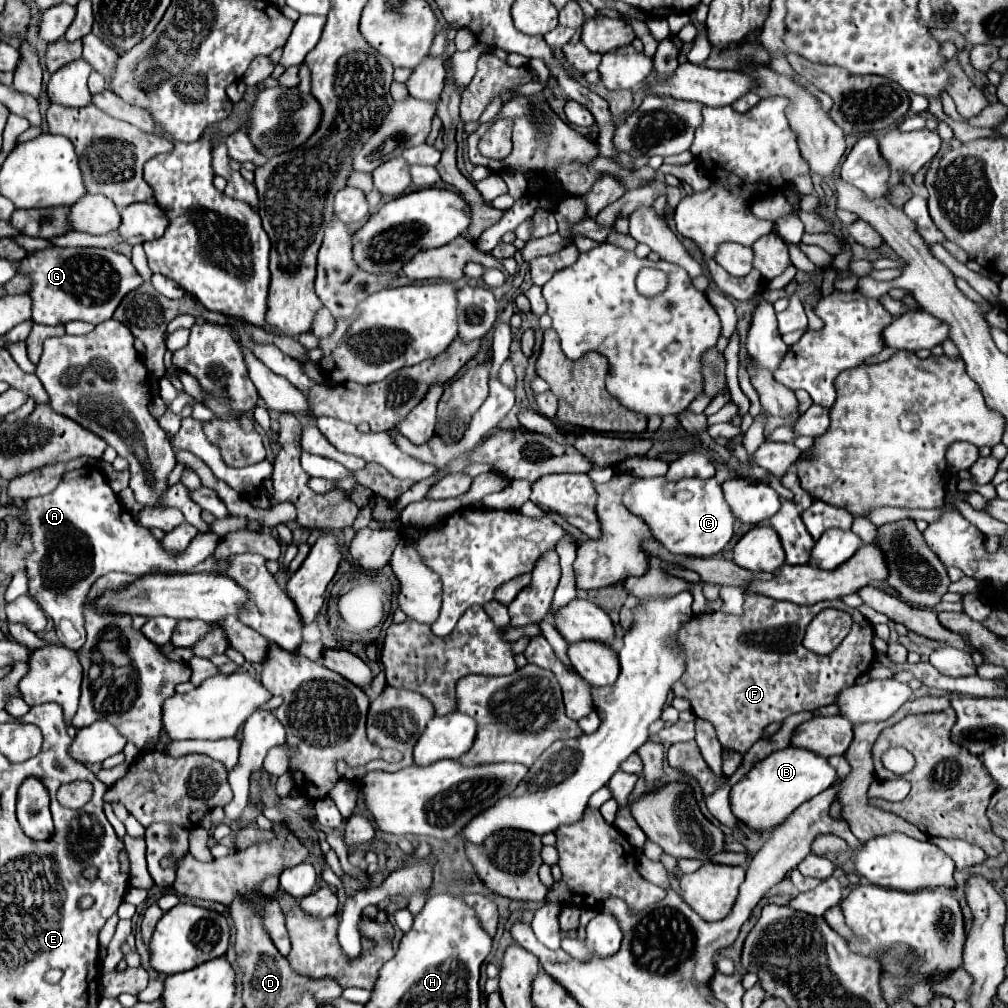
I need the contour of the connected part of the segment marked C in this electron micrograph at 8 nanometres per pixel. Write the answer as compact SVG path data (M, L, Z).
M664 477L640 479L630 485L624 493L624 503L628 509L642 517L654 537L676 555L692 555L692 557L712 557L720 553L726 543L732 539L734 517L724 501L724 493L720 483L712 479L682 479L682 481L666 481Z

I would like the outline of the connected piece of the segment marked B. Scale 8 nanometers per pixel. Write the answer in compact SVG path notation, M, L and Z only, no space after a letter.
M786 747L756 763L744 779L730 791L730 807L734 817L754 831L772 831L786 821L786 817L804 801L826 791L836 781L836 771L828 761L812 751Z

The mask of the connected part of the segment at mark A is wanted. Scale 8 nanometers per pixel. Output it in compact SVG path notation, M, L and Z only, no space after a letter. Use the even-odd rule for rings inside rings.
M94 465L64 473L52 493L28 499L26 513L36 549L26 557L28 593L54 619L58 641L74 651L86 641L84 601L98 577L110 571L124 571L130 575L148 575L154 571L186 573L210 557L218 543L218 535L198 533L182 553L168 553L150 529L138 525L120 505L104 471Z

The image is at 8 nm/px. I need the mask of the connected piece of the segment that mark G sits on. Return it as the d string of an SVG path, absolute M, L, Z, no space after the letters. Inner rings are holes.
M46 247L26 255L18 273L30 277L32 319L42 325L64 325L68 321L102 323L112 317L122 297L144 283L130 257L98 247Z

